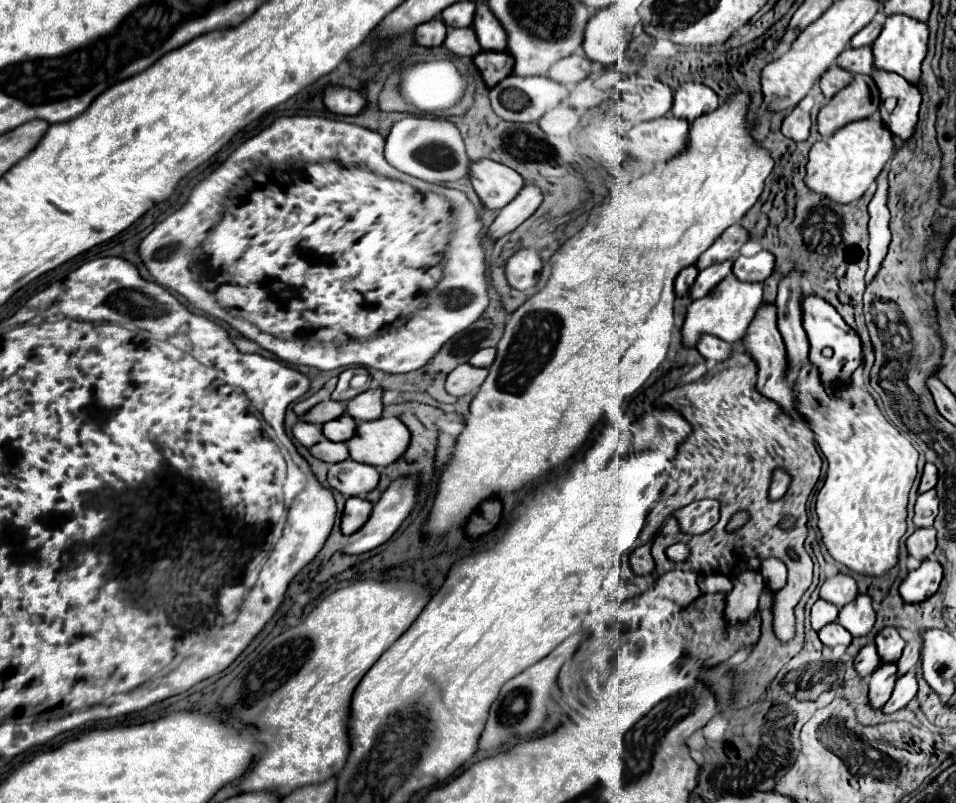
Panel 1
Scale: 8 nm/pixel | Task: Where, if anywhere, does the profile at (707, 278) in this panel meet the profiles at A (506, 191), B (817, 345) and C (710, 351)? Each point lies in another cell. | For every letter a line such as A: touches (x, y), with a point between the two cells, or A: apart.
A: apart
B: apart
C: apart

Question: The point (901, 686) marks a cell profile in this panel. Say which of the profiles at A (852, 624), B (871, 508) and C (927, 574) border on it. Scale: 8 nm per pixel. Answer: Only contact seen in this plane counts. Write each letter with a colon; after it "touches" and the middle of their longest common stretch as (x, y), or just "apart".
A: apart
B: apart
C: apart

